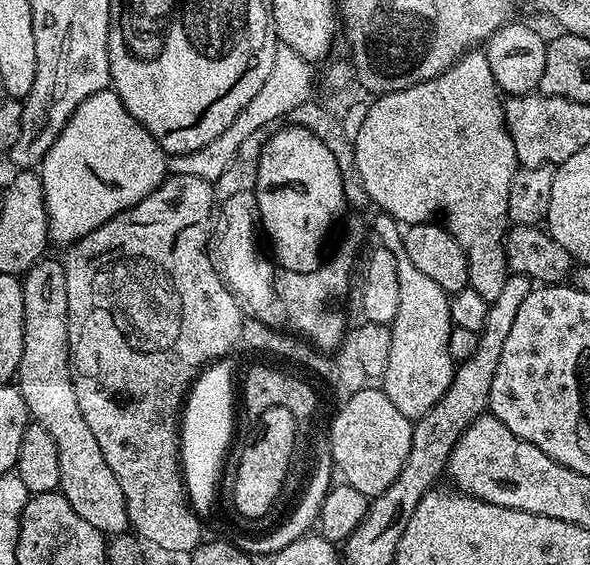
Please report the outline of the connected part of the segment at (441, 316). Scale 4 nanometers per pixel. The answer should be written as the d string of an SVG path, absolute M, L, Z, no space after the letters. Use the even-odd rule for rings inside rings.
M404 255L398 257L396 287L396 315L389 324L392 347L389 348L388 367L384 367L384 375L380 378L380 388L392 399L396 411L417 419L446 394L453 381L456 362L450 354L450 332L456 326L450 317L448 294Z

